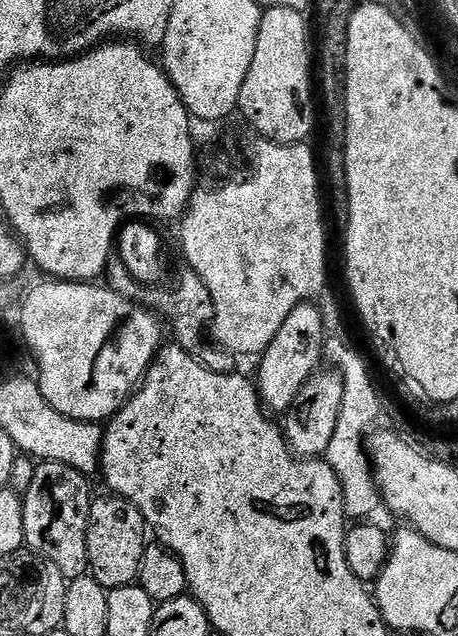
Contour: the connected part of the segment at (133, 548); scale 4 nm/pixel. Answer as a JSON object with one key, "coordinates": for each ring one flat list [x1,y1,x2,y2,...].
{"coordinates":[[116,495,98,496,89,512,87,555,89,573,106,591,134,584,141,575,141,560,147,548,147,526,141,512,127,499]]}

